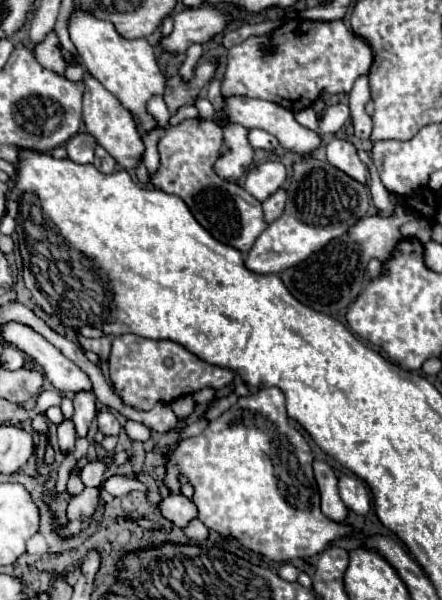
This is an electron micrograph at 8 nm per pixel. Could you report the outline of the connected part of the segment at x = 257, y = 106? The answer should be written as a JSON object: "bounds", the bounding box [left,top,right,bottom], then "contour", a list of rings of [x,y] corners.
{"bounds":[222,97,320,155],"contour":[[[226,97],[224,99],[224,107],[222,107],[228,115],[228,121],[232,123],[240,123],[242,127],[246,129],[264,129],[272,135],[276,135],[276,139],[280,141],[280,145],[284,149],[290,149],[290,151],[296,151],[300,155],[310,155],[318,145],[320,145],[320,135],[316,135],[314,131],[302,127],[300,123],[296,123],[294,119],[294,113],[278,103],[270,103],[270,101],[264,101],[264,99],[250,99],[250,97]]]}

